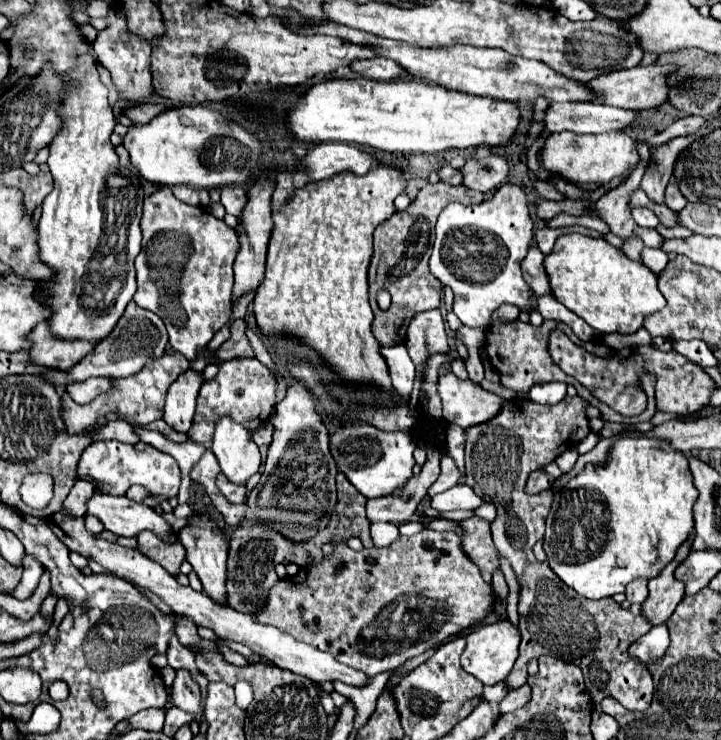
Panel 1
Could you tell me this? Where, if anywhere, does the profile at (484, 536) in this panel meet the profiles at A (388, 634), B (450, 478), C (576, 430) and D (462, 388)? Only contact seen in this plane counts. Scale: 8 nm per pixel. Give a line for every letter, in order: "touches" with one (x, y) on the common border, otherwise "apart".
A: touches (474, 562)
B: apart
C: touches (493, 538)
D: apart

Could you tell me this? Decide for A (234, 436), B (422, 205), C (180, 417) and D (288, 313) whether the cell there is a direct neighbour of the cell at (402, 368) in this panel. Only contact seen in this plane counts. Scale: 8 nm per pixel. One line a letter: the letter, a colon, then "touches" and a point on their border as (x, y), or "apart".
A: apart
B: touches (391, 346)
C: apart
D: touches (387, 368)

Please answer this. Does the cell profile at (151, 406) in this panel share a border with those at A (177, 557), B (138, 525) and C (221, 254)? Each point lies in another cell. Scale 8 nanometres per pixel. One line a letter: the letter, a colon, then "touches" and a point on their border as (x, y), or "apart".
A: apart
B: apart
C: touches (180, 352)

